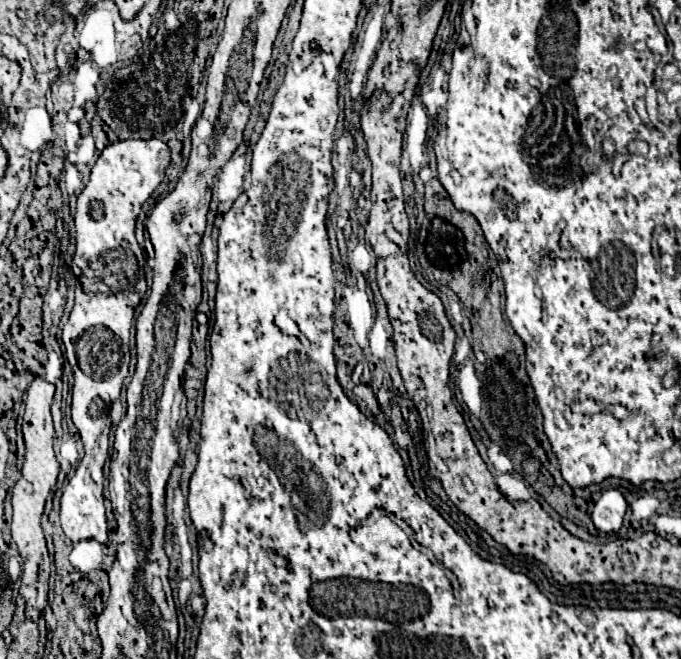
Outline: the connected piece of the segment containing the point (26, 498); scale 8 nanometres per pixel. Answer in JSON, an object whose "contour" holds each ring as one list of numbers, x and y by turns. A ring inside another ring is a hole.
{"contour":[[36,376,34,382,30,384,28,392,26,392,26,410,24,410,24,420,22,420,22,434,24,434,24,444,26,444,26,456,24,456,24,464,22,464,22,478,14,484,12,490,12,508,14,508,14,516,12,516,12,538,18,546,18,552,24,560,24,572,22,572,22,586,20,586,20,596,16,600,16,614,14,620,22,622,24,618,32,618,36,622,40,622,42,634,40,634,40,642,44,642,46,636,46,628,42,624,42,610,38,608,38,600,36,594,40,594,40,590,48,590,48,576,51,573,51,561,48,556,48,548,46,548,46,540,44,540,44,532,40,526,40,518,44,512,44,502,46,496,50,494,52,486,56,484,56,476,60,470,60,464,54,456,52,450,52,440,54,440,54,428,52,428,52,416,50,416,50,406,52,406,55,394,54,384,46,382,44,378]]}

